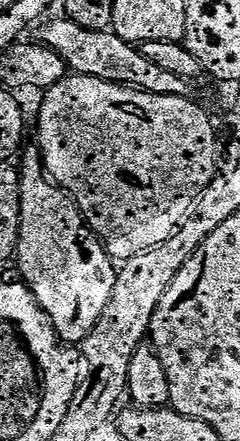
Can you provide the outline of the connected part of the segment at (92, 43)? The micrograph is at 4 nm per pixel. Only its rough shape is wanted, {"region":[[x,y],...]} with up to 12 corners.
{"region":[[49,19],[39,39],[75,75],[160,96],[181,95],[115,32]]}

